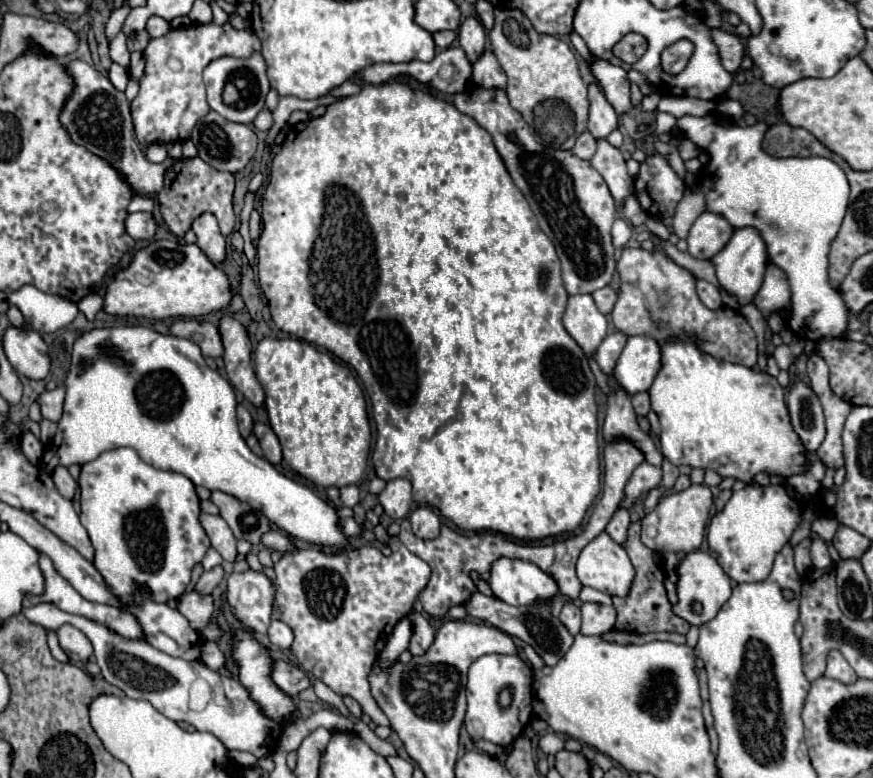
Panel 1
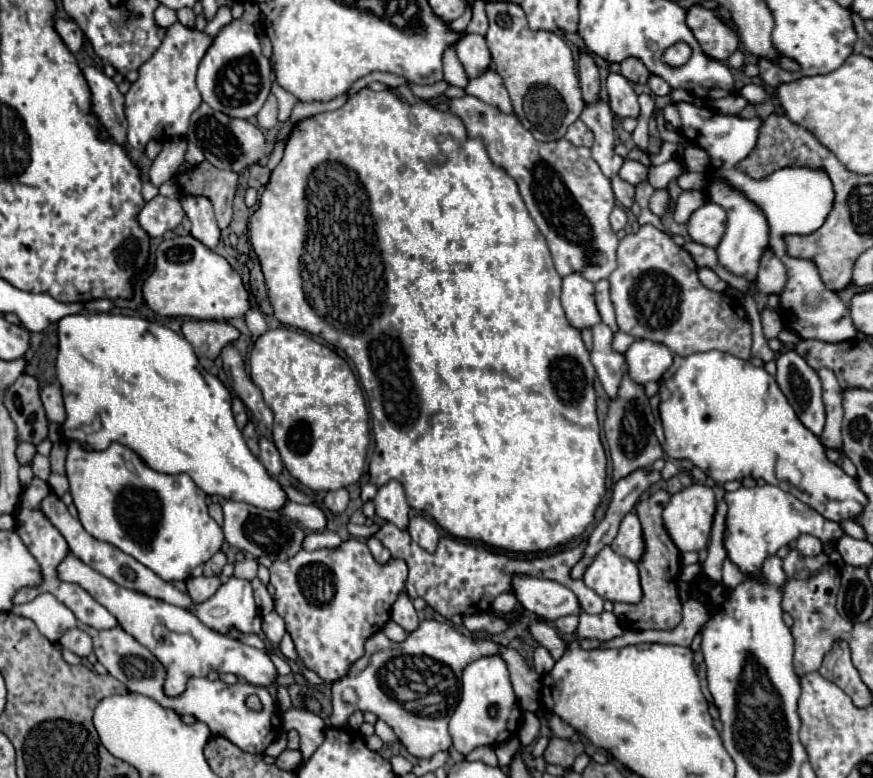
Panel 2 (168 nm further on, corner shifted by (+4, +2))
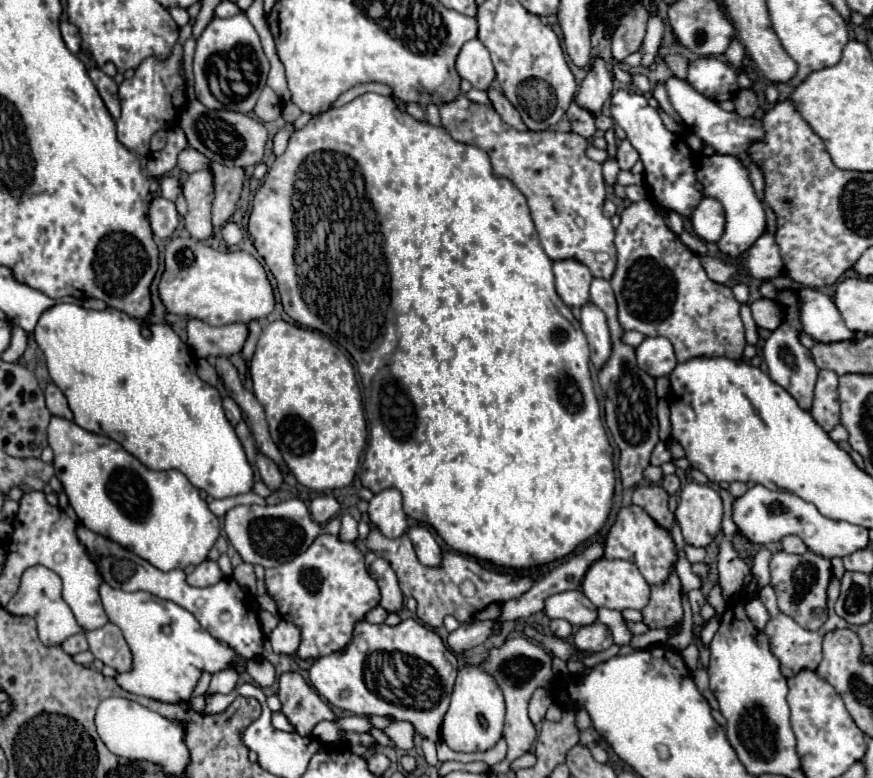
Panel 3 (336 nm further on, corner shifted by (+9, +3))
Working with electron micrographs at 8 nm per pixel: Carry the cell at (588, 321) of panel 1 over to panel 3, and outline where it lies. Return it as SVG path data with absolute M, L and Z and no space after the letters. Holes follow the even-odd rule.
M558 260L554 262L556 292L566 306L582 308L590 300L590 270L576 260Z

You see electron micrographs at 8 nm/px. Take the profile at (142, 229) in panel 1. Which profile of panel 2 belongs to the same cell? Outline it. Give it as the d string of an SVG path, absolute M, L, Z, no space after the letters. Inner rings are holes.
M163 195L153 197L149 203L145 203L143 211L139 213L139 225L151 235L161 237L167 229L175 229L183 221L183 209L179 199L167 199Z

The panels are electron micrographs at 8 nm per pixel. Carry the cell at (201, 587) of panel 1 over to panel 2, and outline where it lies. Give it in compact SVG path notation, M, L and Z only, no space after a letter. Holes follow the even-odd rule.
M217 551L217 553L203 565L203 567L205 567L205 575L219 575L225 563L227 563L225 553L223 553L223 551Z

